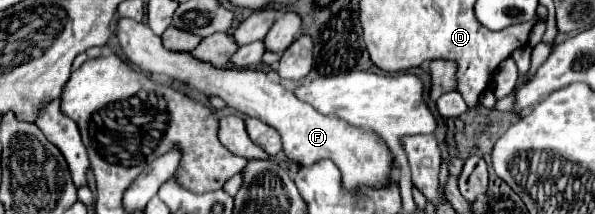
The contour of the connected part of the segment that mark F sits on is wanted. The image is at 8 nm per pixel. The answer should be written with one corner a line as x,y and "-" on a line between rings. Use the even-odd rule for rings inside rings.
118,19
116,21
116,41
124,55
144,73
162,75
172,81
180,81
190,85
192,89
210,95
222,97
230,107
242,111
248,117
256,117
266,125
274,127
282,137
282,151
288,161
308,167
322,159
334,161
342,173
342,187
346,191
356,191
360,187
380,187
384,189
390,185
394,175
394,155
388,149
386,141
378,137
378,133
362,127
348,125
340,117
324,115
316,111
312,105
296,99
296,95
280,83
274,83
266,77
264,71
258,69
214,69
204,61
196,61
190,53
176,53
168,51
162,45
158,35
152,35
148,25
132,21
132,19

